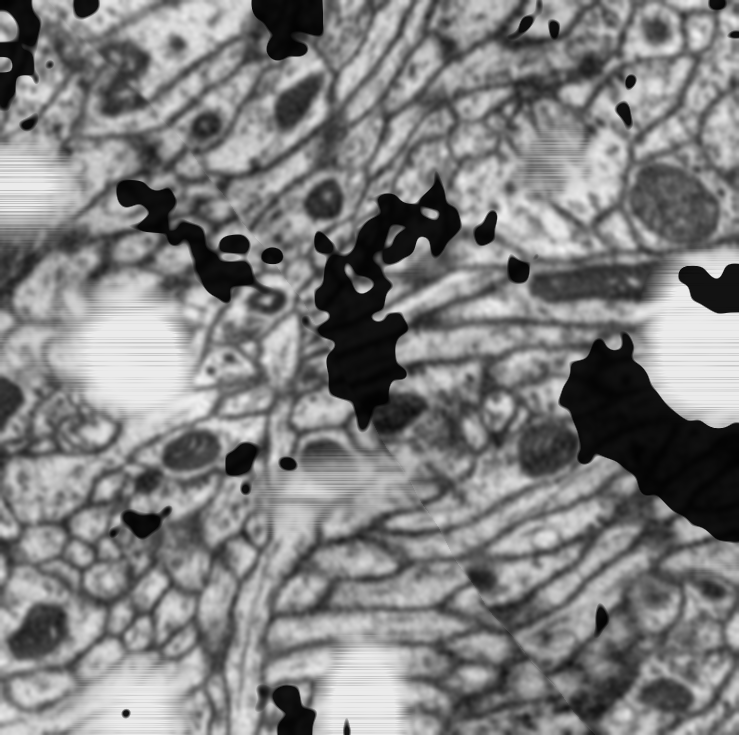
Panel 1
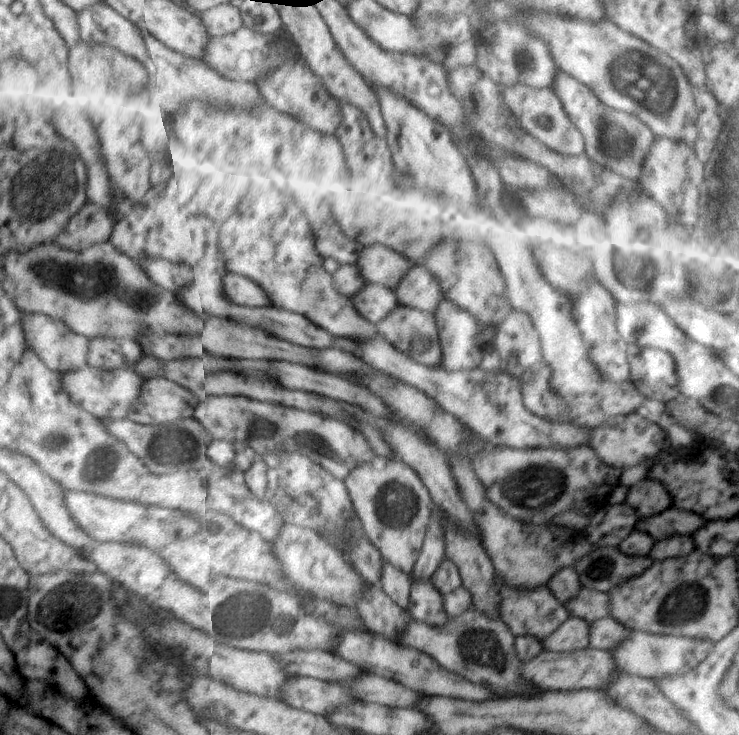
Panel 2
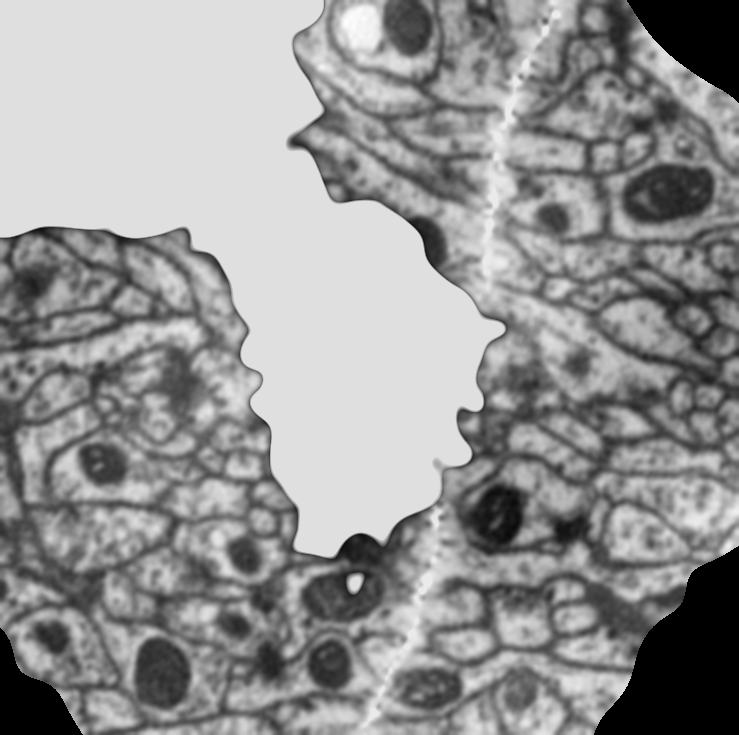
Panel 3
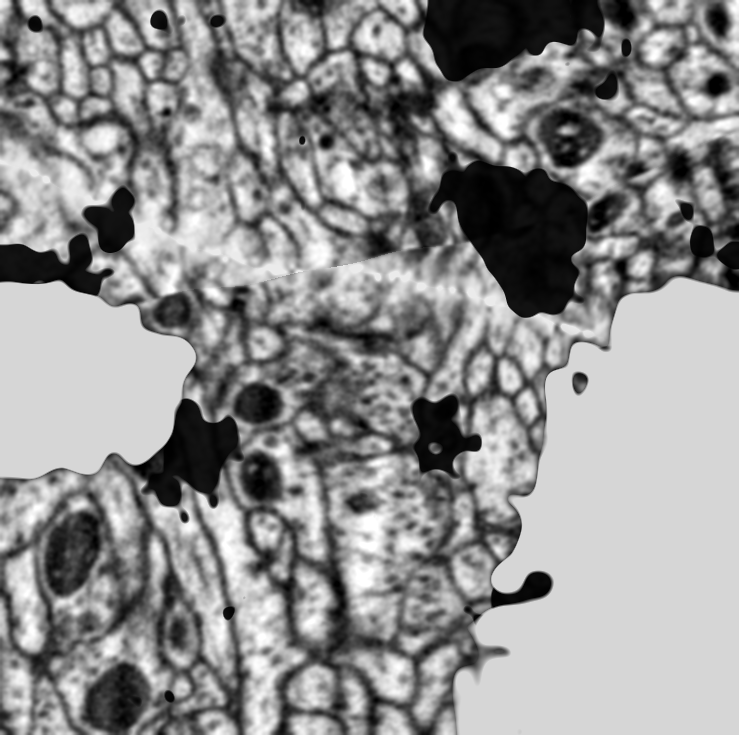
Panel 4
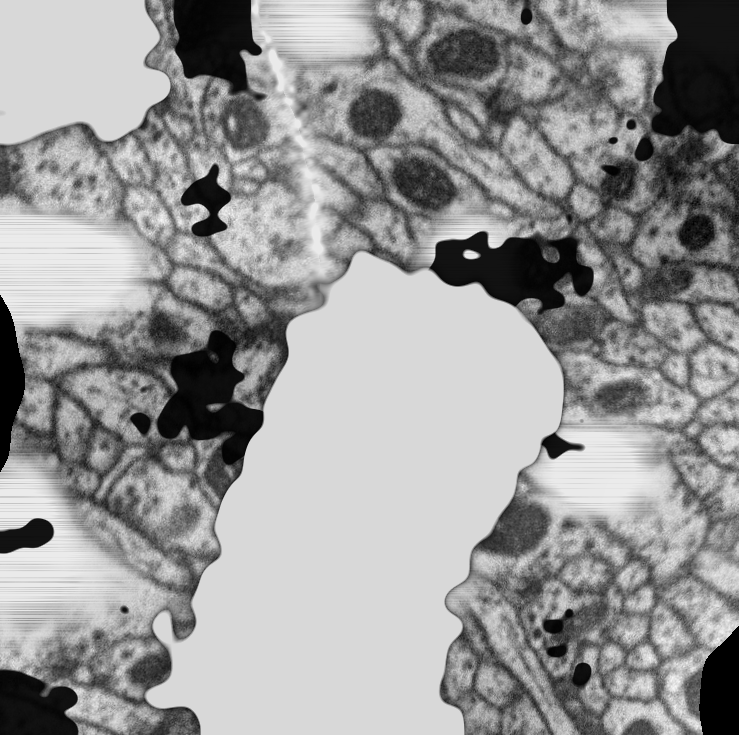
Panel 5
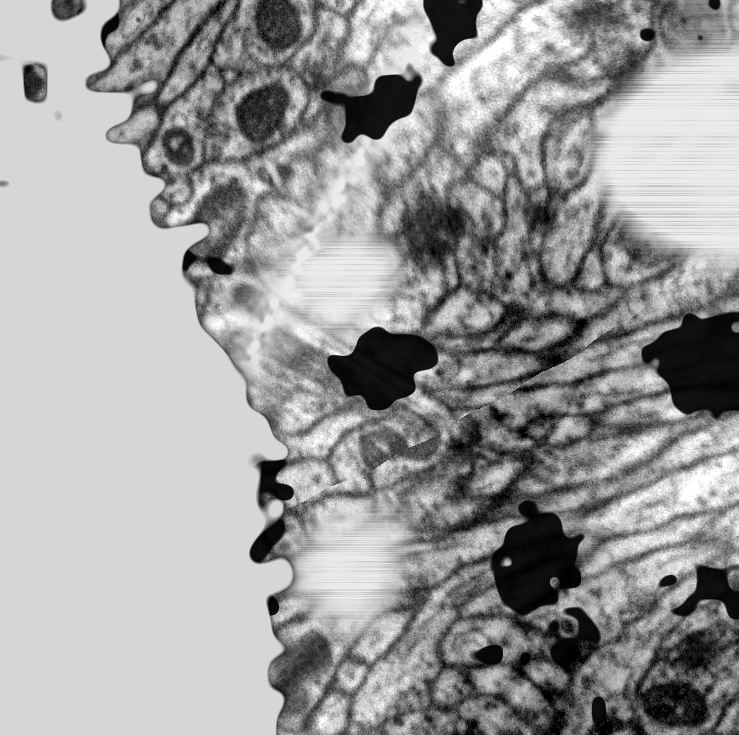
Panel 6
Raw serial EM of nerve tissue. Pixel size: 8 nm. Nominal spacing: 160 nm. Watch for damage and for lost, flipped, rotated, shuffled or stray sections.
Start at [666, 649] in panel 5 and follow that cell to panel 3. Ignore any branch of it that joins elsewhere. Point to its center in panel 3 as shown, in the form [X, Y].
[738, 373]

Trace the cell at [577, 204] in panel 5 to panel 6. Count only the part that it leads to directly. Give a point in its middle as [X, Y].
[176, 190]

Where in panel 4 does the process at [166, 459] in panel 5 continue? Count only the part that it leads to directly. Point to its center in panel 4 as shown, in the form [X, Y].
[265, 529]

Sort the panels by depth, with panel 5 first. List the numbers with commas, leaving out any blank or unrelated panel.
5, 4, 3, 6, 1, 2

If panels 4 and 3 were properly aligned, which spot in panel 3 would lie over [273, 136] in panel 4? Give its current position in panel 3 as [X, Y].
[598, 447]

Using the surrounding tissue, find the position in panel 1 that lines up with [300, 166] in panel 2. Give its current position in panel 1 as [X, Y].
[433, 101]

